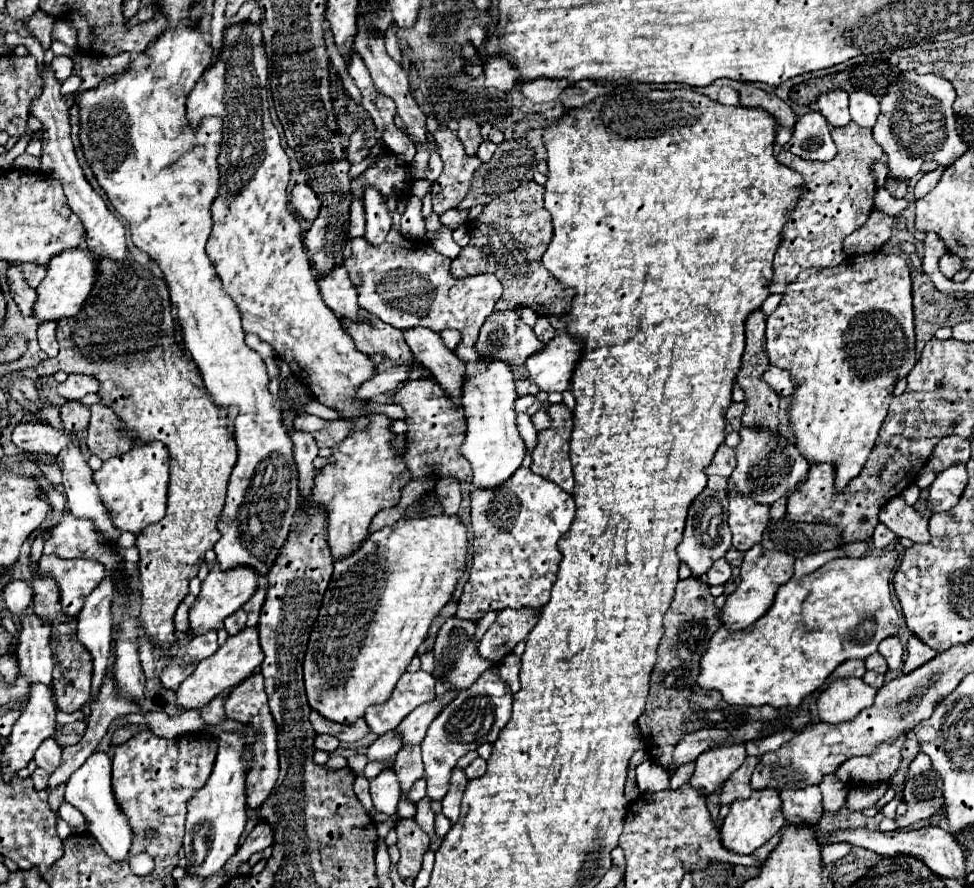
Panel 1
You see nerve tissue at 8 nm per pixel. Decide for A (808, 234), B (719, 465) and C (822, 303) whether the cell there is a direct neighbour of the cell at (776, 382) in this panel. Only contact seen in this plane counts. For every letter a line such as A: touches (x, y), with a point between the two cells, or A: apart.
A: apart
B: apart
C: touches (788, 374)

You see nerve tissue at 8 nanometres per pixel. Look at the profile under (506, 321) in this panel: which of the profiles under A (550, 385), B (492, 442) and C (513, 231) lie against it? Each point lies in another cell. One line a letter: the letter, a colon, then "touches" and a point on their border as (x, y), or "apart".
A: touches (535, 353)
B: touches (498, 360)
C: touches (503, 309)

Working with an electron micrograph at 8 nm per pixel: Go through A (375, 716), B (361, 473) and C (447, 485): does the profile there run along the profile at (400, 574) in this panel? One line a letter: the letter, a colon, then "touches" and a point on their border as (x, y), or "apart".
A: touches (390, 695)
B: touches (353, 550)
C: touches (450, 515)

